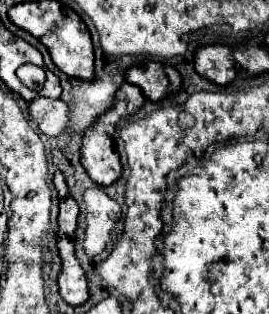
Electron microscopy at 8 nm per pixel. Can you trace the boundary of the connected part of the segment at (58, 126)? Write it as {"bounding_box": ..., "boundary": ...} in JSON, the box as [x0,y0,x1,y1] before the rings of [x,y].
{"bounding_box":[29,97,69,137],"boundary":[[[35,97],[29,101],[29,115],[45,135],[57,137],[65,129],[69,107],[61,99]]]}

